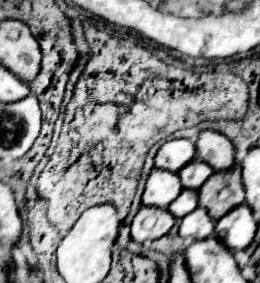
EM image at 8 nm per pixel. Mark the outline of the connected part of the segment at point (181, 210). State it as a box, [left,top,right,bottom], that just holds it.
[167,190,197,220]

